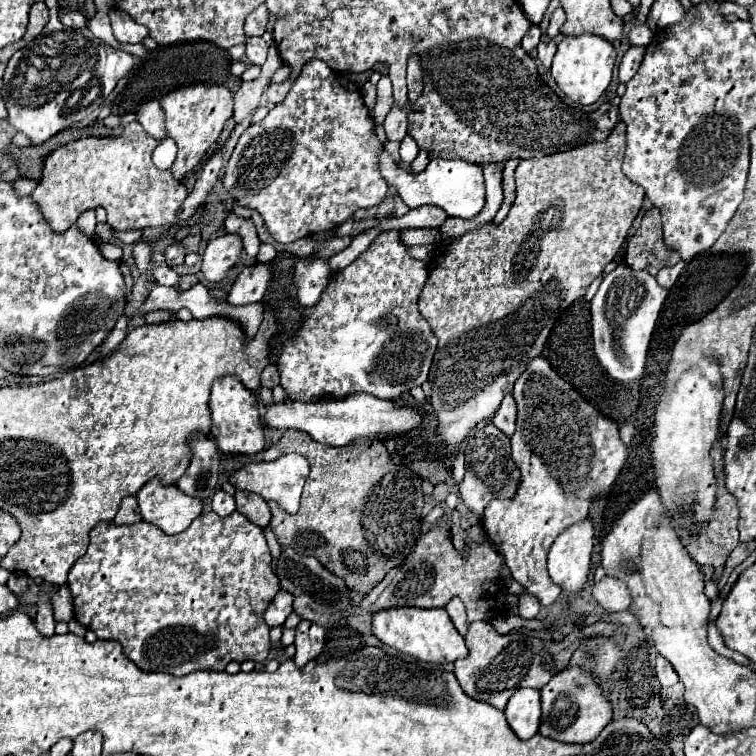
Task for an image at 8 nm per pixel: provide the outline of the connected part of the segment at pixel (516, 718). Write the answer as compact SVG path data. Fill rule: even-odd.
M519 688L509 704L505 706L505 716L513 732L521 740L529 740L539 732L541 724L541 696L539 690Z

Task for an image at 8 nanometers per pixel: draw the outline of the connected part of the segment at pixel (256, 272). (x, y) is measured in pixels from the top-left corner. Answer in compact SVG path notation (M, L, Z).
M253 264L243 268L239 278L235 280L227 302L229 304L251 304L251 302L261 302L265 296L265 290L271 282L271 270L269 264Z

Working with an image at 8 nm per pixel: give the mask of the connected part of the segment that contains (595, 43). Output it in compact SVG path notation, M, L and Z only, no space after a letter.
M571 36L563 38L559 42L557 54L553 58L551 74L559 88L577 104L593 104L601 98L601 94L607 90L611 76L613 76L613 66L615 66L617 52L613 44L607 40L601 40L601 36Z

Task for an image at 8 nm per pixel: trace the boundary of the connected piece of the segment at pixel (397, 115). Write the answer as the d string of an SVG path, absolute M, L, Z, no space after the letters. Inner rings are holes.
M393 106L391 112L387 114L385 118L385 132L387 132L387 138L389 140L395 140L395 142L401 142L407 134L407 108L399 108L399 106Z

